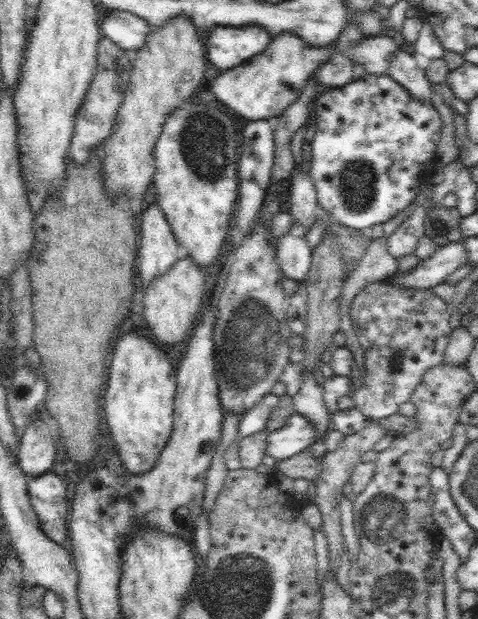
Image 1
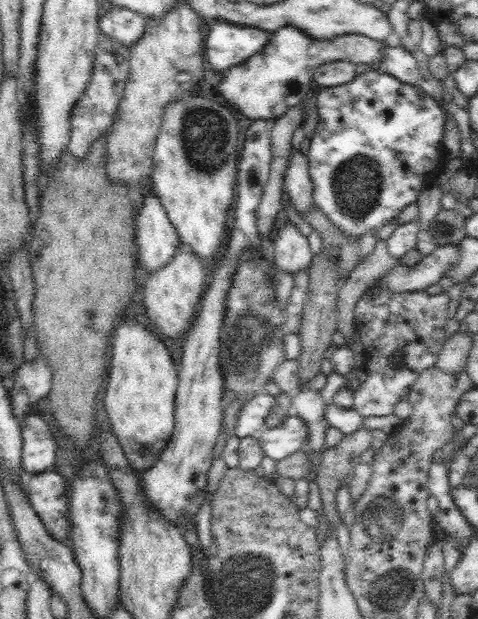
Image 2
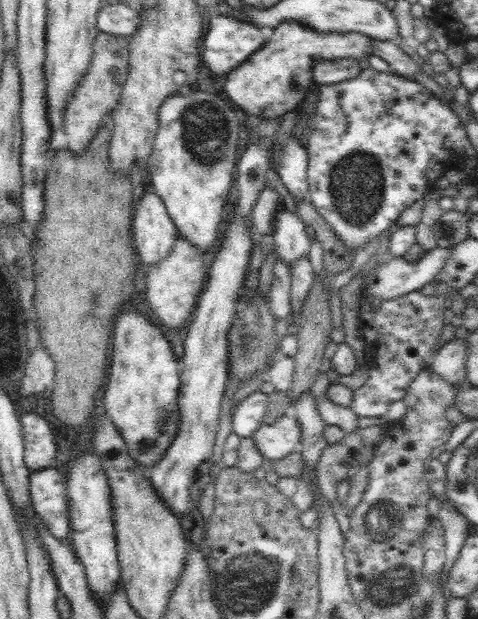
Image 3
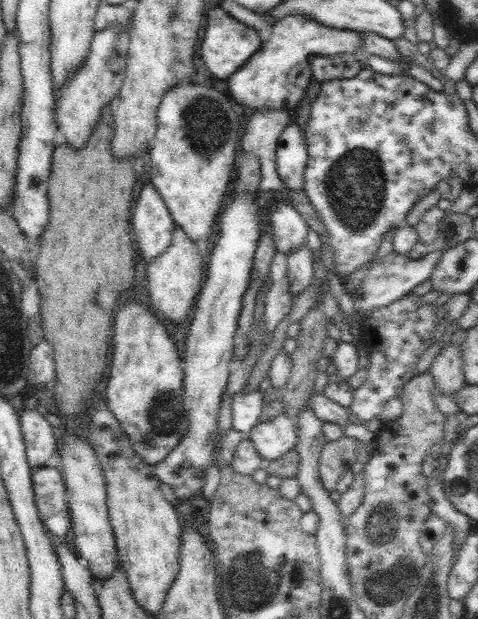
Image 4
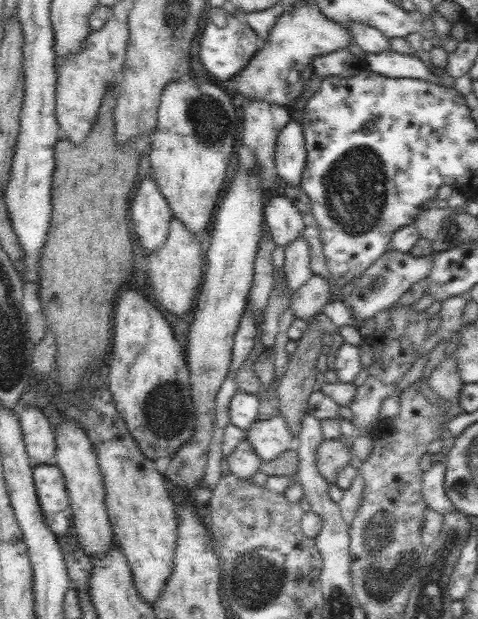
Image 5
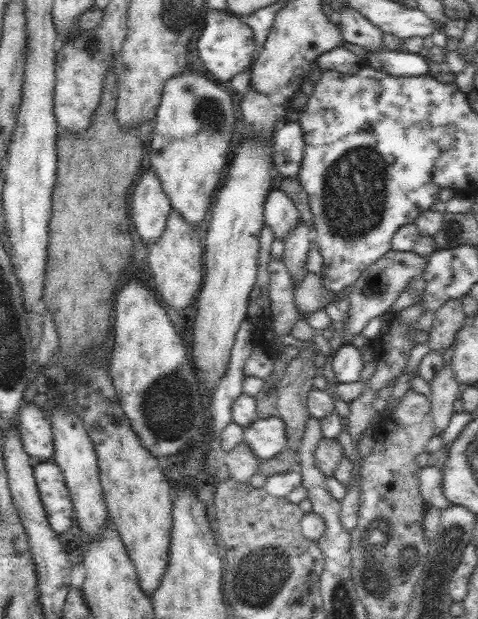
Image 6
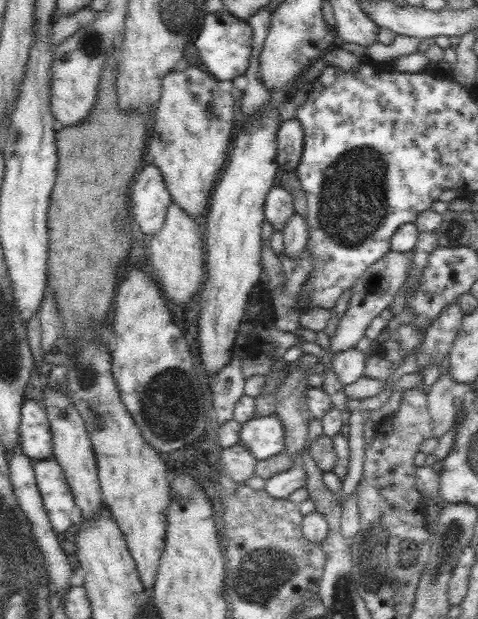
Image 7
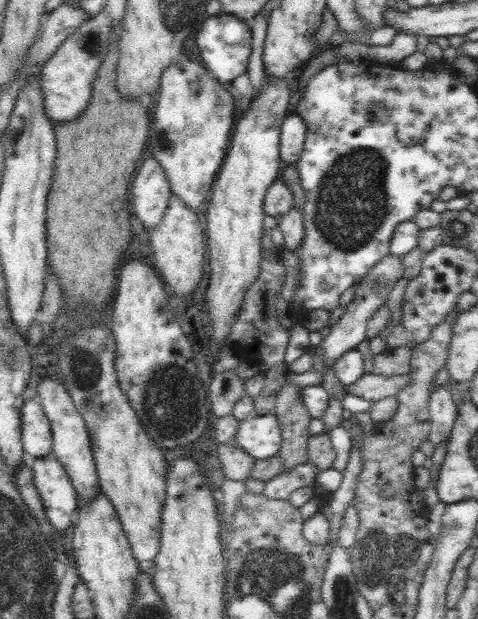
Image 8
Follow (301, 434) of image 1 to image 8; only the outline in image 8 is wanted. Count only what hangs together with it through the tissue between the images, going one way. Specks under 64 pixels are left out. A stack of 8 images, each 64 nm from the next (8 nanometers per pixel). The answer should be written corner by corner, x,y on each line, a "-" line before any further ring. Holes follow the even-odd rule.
274,413
252,414
240,421
235,443
256,459
276,455
282,446
282,430
277,416

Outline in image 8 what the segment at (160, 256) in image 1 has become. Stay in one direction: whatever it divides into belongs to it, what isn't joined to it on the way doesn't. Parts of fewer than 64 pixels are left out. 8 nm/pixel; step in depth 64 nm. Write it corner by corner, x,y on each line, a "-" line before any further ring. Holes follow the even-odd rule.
150,156
142,160
132,181
132,204
134,214
147,231
160,224
172,194
164,167

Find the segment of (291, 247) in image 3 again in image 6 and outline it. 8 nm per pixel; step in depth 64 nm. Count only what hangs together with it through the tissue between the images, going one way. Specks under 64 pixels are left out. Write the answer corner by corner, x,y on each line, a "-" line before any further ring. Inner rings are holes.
272,188
265,201
264,219
276,238
286,240
301,215
282,189

